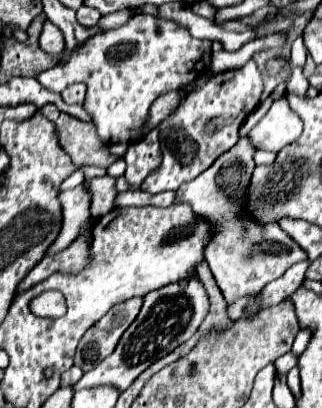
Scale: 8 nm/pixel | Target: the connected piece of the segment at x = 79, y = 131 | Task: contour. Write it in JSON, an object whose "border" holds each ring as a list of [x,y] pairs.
{"border":[[[48,104],[42,108],[42,114],[56,124],[56,136],[60,146],[72,158],[76,168],[82,166],[102,166],[108,168],[116,156],[108,152],[108,146],[96,136],[94,124],[84,124],[72,116],[60,112],[56,106]]]}

